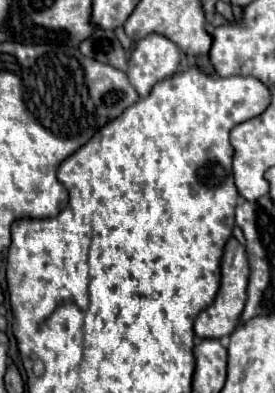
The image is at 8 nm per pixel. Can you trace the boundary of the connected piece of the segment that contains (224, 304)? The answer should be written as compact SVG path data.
M234 237L228 239L226 249L224 249L224 257L222 257L222 281L220 281L220 291L214 299L214 303L210 307L206 307L204 311L198 313L196 321L194 321L194 333L198 337L214 337L220 339L224 335L230 335L236 325L240 323L240 315L246 303L246 285L248 285L248 259L246 259L246 249L244 245L240 245Z

